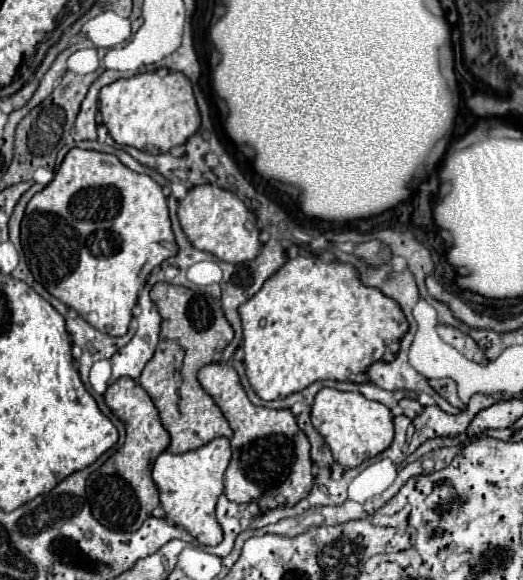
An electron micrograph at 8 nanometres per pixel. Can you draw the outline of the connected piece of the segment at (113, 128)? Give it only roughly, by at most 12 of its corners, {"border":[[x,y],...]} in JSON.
{"border":[[145,72],[101,88],[117,144],[149,154],[201,124],[181,72]]}

